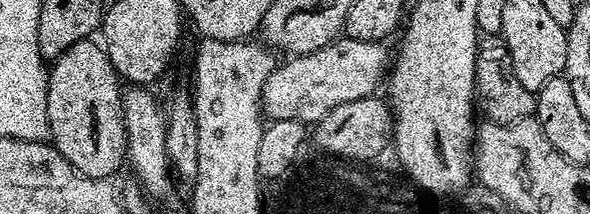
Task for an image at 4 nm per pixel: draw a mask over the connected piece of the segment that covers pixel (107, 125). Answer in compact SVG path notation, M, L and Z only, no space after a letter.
M95 42L72 44L49 67L46 83L49 141L84 176L109 179L127 161L122 115L124 90L112 60L108 60L105 49Z

